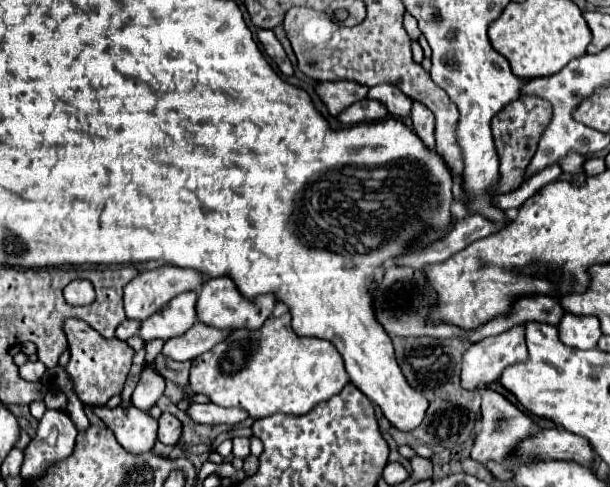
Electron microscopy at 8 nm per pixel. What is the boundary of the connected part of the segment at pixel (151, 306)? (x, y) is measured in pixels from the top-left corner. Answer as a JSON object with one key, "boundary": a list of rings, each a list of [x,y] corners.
{"boundary":[[[164,265],[160,269],[152,269],[152,271],[144,271],[138,277],[134,277],[126,287],[124,287],[124,307],[126,307],[126,317],[128,319],[136,319],[136,321],[144,321],[150,315],[154,315],[160,307],[164,307],[172,297],[184,293],[184,291],[194,291],[204,283],[202,275],[198,275],[198,271],[190,271],[190,269],[182,269],[182,267],[174,267],[174,265]]]}

